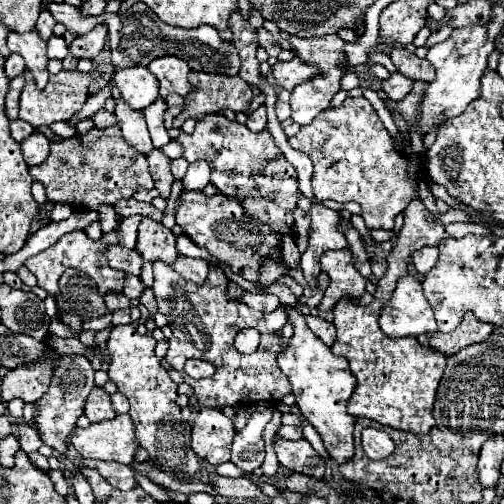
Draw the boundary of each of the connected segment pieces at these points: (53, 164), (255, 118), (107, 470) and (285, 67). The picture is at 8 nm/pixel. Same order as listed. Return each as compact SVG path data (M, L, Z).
M93 127L85 135L73 135L71 139L65 139L65 141L51 141L51 153L47 161L37 167L31 167L29 173L35 181L41 181L45 185L47 197L53 203L67 203L73 209L97 209L103 203L113 205L119 199L131 199L133 191L139 187L153 189L147 157L139 153L137 149L133 149L129 143L125 143L119 127L107 127L107 129Z
M261 105L257 111L253 111L251 115L249 115L249 119L247 119L247 127L251 129L251 131L255 131L255 133L259 133L259 131L263 131L265 129L265 125L267 125L267 115L265 115L265 105Z
M93 461L93 467L99 471L99 475L115 489L133 489L137 485L135 473L129 465L113 463L113 461Z
M291 59L287 63L275 63L273 65L273 79L277 85L281 85L283 89L291 91L293 87L305 83L305 81L311 81L313 77L317 77L321 71L315 67L315 65L309 65L309 63L303 63L301 59Z

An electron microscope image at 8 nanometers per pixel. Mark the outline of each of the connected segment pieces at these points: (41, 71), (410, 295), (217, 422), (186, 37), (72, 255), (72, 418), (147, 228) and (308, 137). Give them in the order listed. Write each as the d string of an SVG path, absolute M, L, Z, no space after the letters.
M29 31L25 35L19 35L19 33L9 33L7 35L7 47L11 49L11 53L19 53L23 59L25 59L25 65L27 69L33 73L35 77L35 85L39 89L43 89L47 85L47 77L49 77L49 71L47 71L47 43L37 35L37 31Z
M405 275L397 281L389 303L381 309L379 327L387 337L419 337L437 331L433 309L417 277Z
M201 409L191 427L191 449L209 465L219 465L229 461L229 443L233 435L235 427L229 417L219 409Z
M47 3L47 9L53 13L57 23L63 23L67 31L73 33L89 33L97 23L105 23L109 27L109 49L111 49L111 63L115 69L123 67L147 67L153 59L175 55L189 63L193 71L205 71L205 73L219 73L219 75L237 75L241 69L241 59L233 43L221 41L217 31L209 25L197 27L197 29L179 29L169 27L163 23L155 11L151 11L145 3L135 3L129 7L123 15L117 13L103 13L99 17L83 17L81 11L77 11L73 5L67 3Z
M118 222L117 226L111 232L106 233L109 235L103 235L99 241L89 239L85 231L71 231L71 233L63 235L63 237L61 237L55 245L51 245L49 249L45 249L45 251L41 251L41 253L29 257L29 259L25 261L25 267L37 277L37 285L39 285L41 289L45 289L51 297L57 297L57 295L59 295L59 285L57 285L57 281L59 281L59 277L63 275L63 271L65 271L67 267L75 267L75 269L83 271L85 275L89 275L89 279L95 281L95 287L97 287L97 291L99 291L101 295L105 295L107 291L121 293L121 291L123 291L123 279L127 277L127 273L117 271L117 269L111 269L109 263L107 263L107 257L105 257L105 249L118 240L117 230L119 224L120 222Z
M81 355L63 357L59 367L55 369L55 375L51 379L49 391L45 393L45 397L39 399L39 403L35 403L37 415L35 415L35 419L31 423L37 427L37 433L41 435L41 441L45 445L53 447L55 451L59 451L61 455L67 453L67 439L69 439L71 431L75 429L77 417L83 415L85 397L95 387L93 375L95 375L95 371L93 371L91 363L85 357L81 357Z
M143 217L139 225L139 237L135 249L149 263L163 261L167 265L173 265L173 261L177 259L175 235L171 233L171 229L163 227L161 223L155 223L149 217Z
M347 97L341 107L329 107L321 115L317 115L309 125L301 127L297 135L289 137L289 145L293 149L299 149L309 155L313 161L315 173L313 173L313 191L317 199L331 199L337 203L349 203L357 201L363 209L361 217L365 219L365 225L369 229L393 229L393 219L397 213L401 213L417 195L415 181L407 177L407 165L409 159L395 151L395 145L391 141L389 131L381 125L379 115L371 107L371 103L365 97L351 99Z

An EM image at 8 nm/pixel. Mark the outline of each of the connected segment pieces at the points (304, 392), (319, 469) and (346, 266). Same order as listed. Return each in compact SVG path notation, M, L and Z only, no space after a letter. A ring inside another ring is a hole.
M289 307L287 317L293 323L295 335L291 337L287 351L281 353L277 359L279 369L289 377L299 411L315 427L315 431L321 435L321 441L323 441L325 449L329 451L329 455L339 465L347 463L355 455L355 447L353 447L355 417L347 415L347 401L355 389L355 377L349 371L347 359L333 355L331 349L309 331L305 317L299 311Z
M275 439L275 453L285 469L315 479L323 479L325 461L315 453L315 449L309 445L307 439L299 439L299 441Z
M327 251L321 257L321 269L329 275L329 287L319 311L331 311L341 297L357 301L365 293L365 277L353 267L351 251Z

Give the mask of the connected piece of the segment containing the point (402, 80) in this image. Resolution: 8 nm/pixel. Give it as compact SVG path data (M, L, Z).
M393 73L387 81L383 81L383 91L391 101L403 101L411 89L413 89L413 81L409 81L401 73Z

